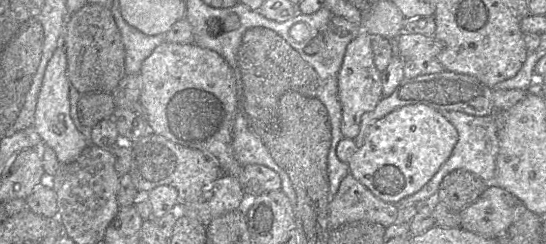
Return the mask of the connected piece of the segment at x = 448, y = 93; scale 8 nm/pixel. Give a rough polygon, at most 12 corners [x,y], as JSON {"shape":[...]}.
{"shape":[[449,71],[404,77],[363,114],[373,122],[405,105],[485,116],[506,112],[530,90],[490,88]]}

